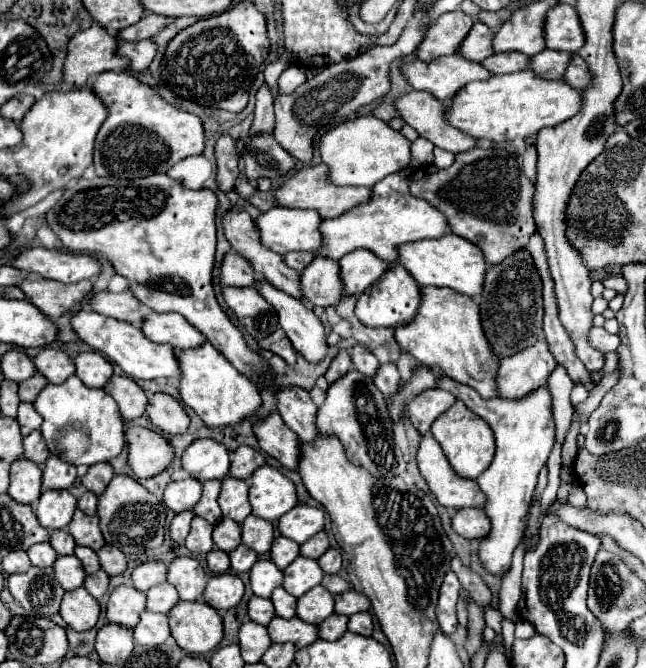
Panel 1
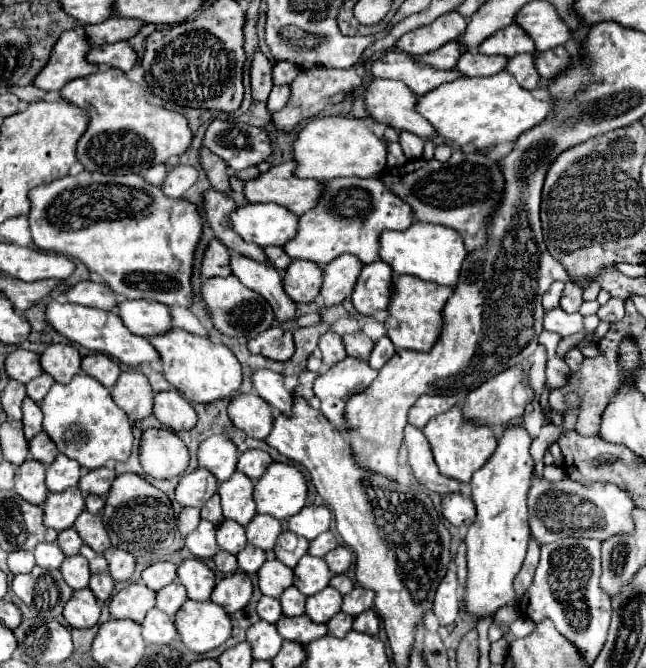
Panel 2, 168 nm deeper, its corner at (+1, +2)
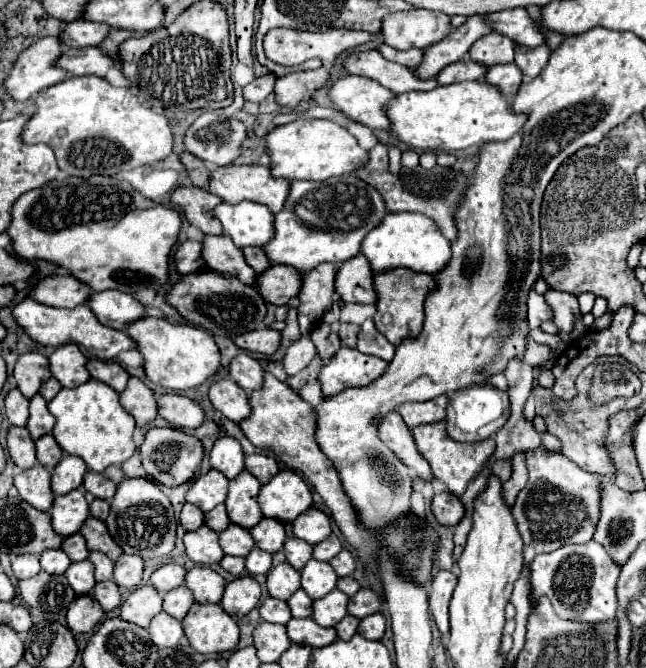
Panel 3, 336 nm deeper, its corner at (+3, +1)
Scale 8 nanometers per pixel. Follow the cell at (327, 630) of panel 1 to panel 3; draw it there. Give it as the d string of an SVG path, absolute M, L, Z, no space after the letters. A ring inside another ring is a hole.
M344 616L342 622L338 622L338 624L334 626L336 632L338 632L338 638L340 638L340 640L350 640L350 638L356 634L358 624L360 624L360 620L358 620L356 616Z

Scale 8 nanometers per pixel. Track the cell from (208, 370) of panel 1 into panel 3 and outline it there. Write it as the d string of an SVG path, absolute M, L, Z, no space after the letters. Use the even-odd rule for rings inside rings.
M140 318L140 322L132 322L128 330L124 330L134 342L136 350L144 358L144 372L150 382L160 384L168 390L186 390L196 388L202 382L210 380L212 374L220 366L220 352L214 338L190 324L172 324L166 318Z

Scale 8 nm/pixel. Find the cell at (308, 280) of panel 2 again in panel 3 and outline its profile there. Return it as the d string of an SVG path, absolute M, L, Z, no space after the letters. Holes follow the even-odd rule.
M270 266L256 278L256 290L270 304L288 304L300 290L302 274L292 266Z

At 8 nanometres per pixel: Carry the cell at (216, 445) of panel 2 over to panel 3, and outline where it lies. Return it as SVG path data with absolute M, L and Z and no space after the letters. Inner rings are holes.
M222 436L210 452L210 464L226 478L236 478L244 470L244 452L240 442L236 438Z

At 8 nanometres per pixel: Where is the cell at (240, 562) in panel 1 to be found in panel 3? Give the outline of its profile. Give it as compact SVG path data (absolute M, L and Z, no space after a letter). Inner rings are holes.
M254 548L248 556L246 556L246 570L248 574L256 576L256 574L268 574L272 568L272 554Z

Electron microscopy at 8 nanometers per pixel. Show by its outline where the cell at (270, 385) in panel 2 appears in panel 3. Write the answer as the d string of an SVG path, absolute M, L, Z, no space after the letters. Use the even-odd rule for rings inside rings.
M240 354L240 356L232 358L230 364L228 364L228 372L230 372L232 380L240 388L244 388L246 392L262 386L262 374L264 374L264 370L262 370L260 362L256 358L252 358L252 356Z

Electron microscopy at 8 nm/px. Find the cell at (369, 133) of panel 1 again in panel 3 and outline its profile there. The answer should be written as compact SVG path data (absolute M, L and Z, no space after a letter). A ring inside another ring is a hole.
M296 120L276 126L266 134L266 150L270 156L270 174L284 180L328 180L332 176L352 174L368 162L368 152L362 150L356 138L342 126L330 120Z

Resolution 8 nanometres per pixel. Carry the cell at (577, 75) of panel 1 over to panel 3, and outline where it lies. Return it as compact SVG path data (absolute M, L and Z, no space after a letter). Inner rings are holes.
M516 44L514 48L514 64L522 70L526 78L536 78L544 68L544 64L548 62L548 58L550 58L550 48L546 44L538 48L524 48Z

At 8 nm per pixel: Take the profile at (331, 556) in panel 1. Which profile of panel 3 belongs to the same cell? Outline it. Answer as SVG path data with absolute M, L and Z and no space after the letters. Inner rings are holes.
M342 550L336 558L330 560L330 564L332 564L332 568L336 570L338 576L352 576L352 572L356 568L356 562L354 562L354 558L348 550Z

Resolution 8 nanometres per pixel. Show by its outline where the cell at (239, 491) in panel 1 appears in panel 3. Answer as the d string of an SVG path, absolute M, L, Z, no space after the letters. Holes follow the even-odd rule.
M244 470L240 476L230 480L226 510L234 524L252 528L264 518L264 514L260 512L258 502L256 502L260 486L262 484L248 470Z

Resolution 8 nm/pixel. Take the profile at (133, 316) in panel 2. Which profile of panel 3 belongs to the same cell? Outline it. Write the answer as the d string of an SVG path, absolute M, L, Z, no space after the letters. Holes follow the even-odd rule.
M118 290L92 292L86 304L90 304L90 310L104 326L116 330L124 330L126 324L144 316L144 306L134 296Z

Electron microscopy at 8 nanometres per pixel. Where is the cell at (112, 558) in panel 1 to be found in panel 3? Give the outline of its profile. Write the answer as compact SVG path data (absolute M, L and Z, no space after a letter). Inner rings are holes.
M124 554L114 566L114 582L126 590L134 588L140 584L142 572L144 572L144 560Z

